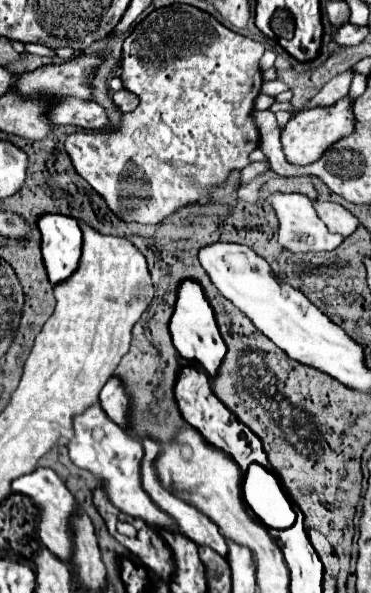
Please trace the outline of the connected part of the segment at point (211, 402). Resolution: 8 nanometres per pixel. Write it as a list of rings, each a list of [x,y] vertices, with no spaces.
[[[188,365],[180,371],[178,375],[178,381],[176,381],[176,401],[180,405],[180,411],[186,419],[188,425],[192,425],[208,445],[224,451],[232,461],[236,461],[236,465],[240,467],[242,473],[246,473],[248,465],[250,463],[260,463],[264,467],[270,467],[268,465],[268,459],[266,459],[266,453],[262,449],[262,443],[260,439],[250,431],[246,429],[246,425],[242,425],[224,405],[222,401],[218,401],[212,393],[212,387],[210,387],[210,379],[196,367]]]

